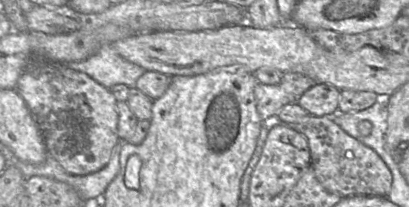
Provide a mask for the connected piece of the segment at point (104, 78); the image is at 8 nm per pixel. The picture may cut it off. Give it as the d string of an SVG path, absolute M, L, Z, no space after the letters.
M104 44L89 58L65 63L67 67L86 73L102 86L110 89L124 84L133 87L145 69L122 58L111 44Z

